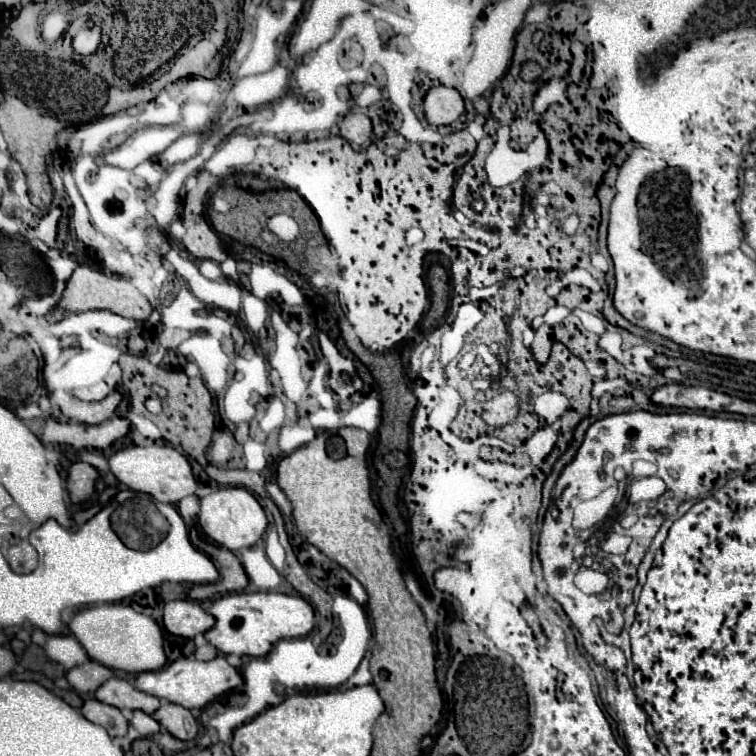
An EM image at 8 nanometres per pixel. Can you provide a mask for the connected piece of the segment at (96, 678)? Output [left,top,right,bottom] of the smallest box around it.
[66,661,114,695]

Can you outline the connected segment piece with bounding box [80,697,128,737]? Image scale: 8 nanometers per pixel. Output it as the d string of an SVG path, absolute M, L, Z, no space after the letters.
M88 697L84 701L80 713L88 721L92 721L96 725L102 725L108 731L110 737L124 737L126 731L128 731L128 721L122 715L122 711L112 707L112 705L104 705L98 699L94 699L94 697Z

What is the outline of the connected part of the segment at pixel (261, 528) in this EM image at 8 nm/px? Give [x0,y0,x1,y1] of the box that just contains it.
[198,487,268,551]

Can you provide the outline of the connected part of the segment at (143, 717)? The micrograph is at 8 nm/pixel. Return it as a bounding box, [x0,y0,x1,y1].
[130,711,160,737]

